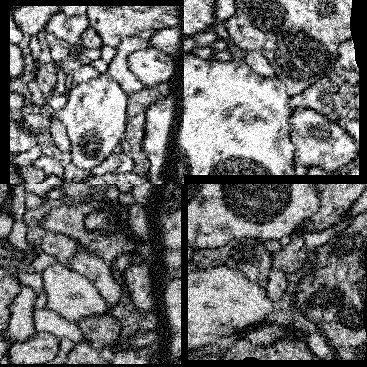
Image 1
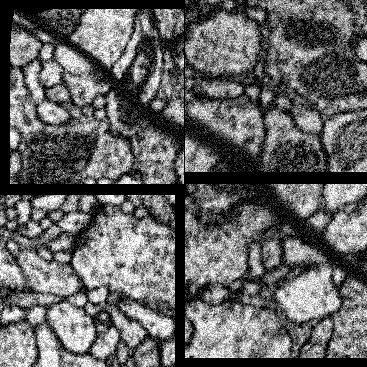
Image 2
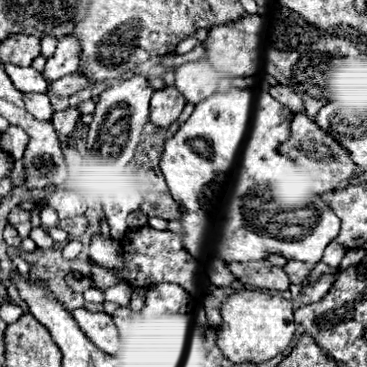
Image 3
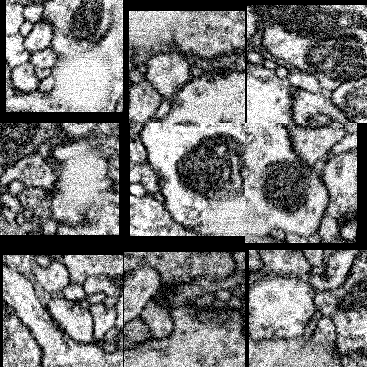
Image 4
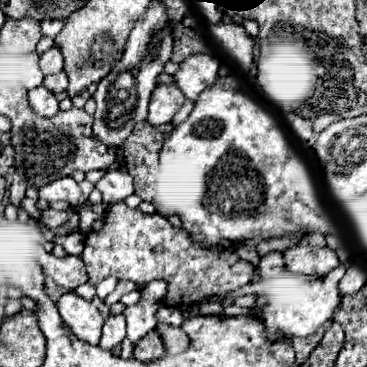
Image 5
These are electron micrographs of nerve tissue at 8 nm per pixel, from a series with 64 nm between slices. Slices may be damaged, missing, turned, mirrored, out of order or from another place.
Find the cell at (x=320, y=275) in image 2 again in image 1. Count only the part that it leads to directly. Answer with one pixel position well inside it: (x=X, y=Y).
(x=205, y=306)

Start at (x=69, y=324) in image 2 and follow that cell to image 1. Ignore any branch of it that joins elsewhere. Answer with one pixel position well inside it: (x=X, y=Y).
(x=71, y=295)

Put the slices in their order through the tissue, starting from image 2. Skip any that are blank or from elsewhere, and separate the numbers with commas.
2, 5, 4, 3, 1

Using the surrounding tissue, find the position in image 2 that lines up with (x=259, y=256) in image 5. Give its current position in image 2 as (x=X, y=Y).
(x=258, y=244)

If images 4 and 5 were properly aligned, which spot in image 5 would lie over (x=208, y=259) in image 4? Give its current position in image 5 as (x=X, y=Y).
(x=223, y=269)

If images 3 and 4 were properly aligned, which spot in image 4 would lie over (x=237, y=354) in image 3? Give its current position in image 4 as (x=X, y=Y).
(x=258, y=338)

